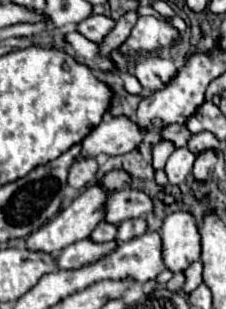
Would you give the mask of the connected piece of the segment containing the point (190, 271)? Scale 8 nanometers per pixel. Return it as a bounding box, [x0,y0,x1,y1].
[182,261,202,293]

